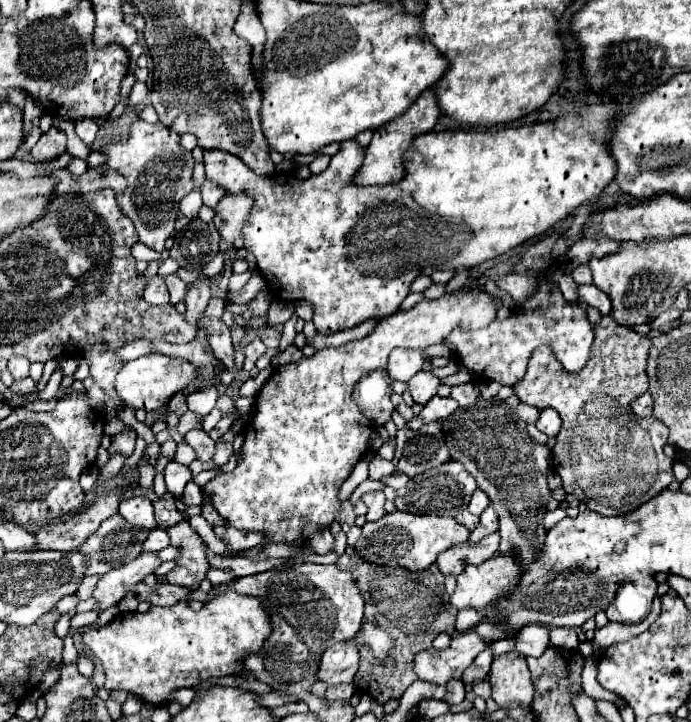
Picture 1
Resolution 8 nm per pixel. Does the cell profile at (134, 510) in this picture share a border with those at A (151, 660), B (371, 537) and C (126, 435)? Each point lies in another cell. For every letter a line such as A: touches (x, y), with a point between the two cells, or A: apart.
A: apart
B: apart
C: apart

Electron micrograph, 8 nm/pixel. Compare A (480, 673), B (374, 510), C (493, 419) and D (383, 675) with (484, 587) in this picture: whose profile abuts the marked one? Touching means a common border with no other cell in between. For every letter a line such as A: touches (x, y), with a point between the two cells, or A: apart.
A: apart
B: apart
C: touches (515, 554)
D: touches (452, 604)

